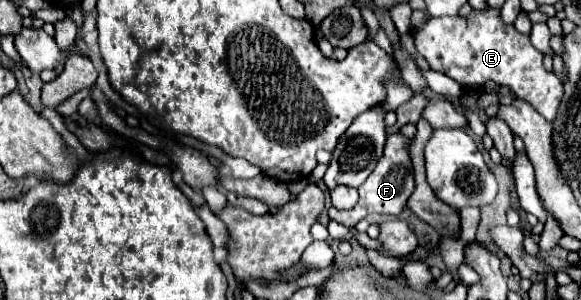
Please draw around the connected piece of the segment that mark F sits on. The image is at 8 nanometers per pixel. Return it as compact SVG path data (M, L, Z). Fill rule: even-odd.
M393 133L387 137L385 143L385 151L375 167L375 171L367 177L367 181L359 187L359 203L351 209L351 211L337 211L331 207L329 209L330 219L339 221L341 225L346 227L355 227L357 221L361 221L365 215L369 213L385 213L385 215L399 215L409 199L409 195L415 189L415 181L413 181L413 165L411 165L411 157L409 157L409 139L403 139L403 135Z

